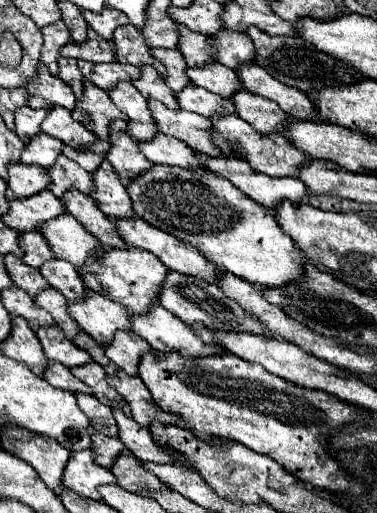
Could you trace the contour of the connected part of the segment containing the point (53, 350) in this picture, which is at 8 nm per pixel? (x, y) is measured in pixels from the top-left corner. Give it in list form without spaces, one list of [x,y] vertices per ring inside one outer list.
[[[59,326],[39,328],[37,336],[39,336],[39,340],[43,344],[43,350],[45,350],[45,356],[49,360],[57,360],[57,362],[65,364],[67,368],[93,364],[93,358],[85,350],[77,348],[71,340],[67,340]]]

